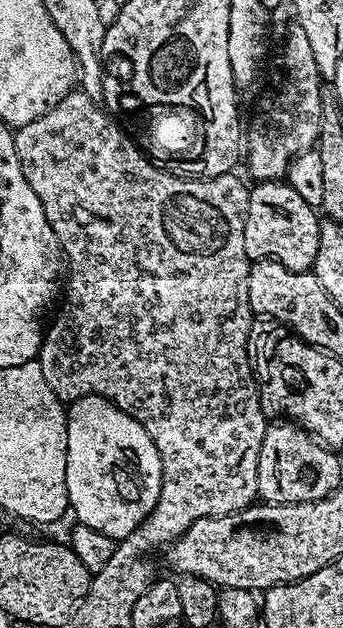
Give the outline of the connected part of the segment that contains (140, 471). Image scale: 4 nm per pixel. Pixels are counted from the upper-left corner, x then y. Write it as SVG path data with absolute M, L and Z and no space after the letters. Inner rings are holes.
M85 395L69 404L66 436L66 488L70 498L69 510L75 515L73 518L92 529L100 529L100 533L108 533L108 537L115 541L128 537L128 533L135 531L148 513L152 513L160 497L162 462L156 445L152 445L152 437L148 437L146 430L132 417L99 395Z

